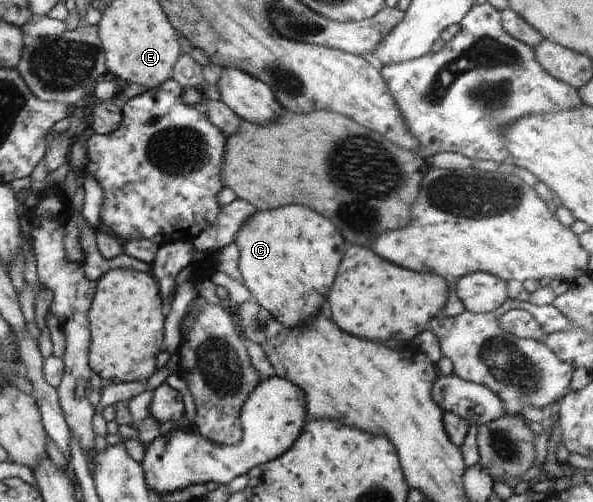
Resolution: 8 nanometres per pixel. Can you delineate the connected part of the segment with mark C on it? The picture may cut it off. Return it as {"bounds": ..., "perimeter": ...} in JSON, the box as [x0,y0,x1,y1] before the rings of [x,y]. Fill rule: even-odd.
{"bounds":[234,205,347,328],"perimeter":[[[303,205],[259,210],[237,231],[234,243],[239,248],[239,270],[245,288],[285,328],[307,325],[313,316],[326,310],[326,298],[346,253],[347,242],[330,220]]]}

